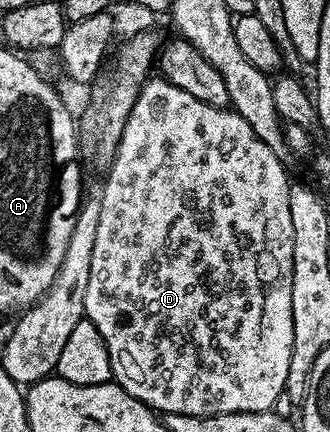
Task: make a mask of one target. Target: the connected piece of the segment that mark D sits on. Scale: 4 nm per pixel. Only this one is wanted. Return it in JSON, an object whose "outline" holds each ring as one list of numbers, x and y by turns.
{"outline":[[163,78,149,79,148,83,140,88,138,98,126,118,126,126,122,130,122,138,118,142,116,157,112,167,107,169,108,181,104,184,104,192,99,193,102,202,102,214,98,214,98,231,94,238,94,255,90,257,90,283,86,286,86,302,84,314,87,320,97,327,98,332,105,340,106,350,109,351,110,366,112,367,112,380,125,388,134,398,138,398,149,408,160,414,173,416,174,414,186,414,187,416,217,416,218,414,234,414,235,412,271,412,275,409,277,400,281,399,286,392,286,378,290,374,290,354,294,350,294,314,292,313,292,271,294,270,294,222,290,222,290,179,284,169,285,161,275,156,250,130,246,118,242,118,231,107,215,108,206,102,198,102,186,90,178,90,169,80]]}

